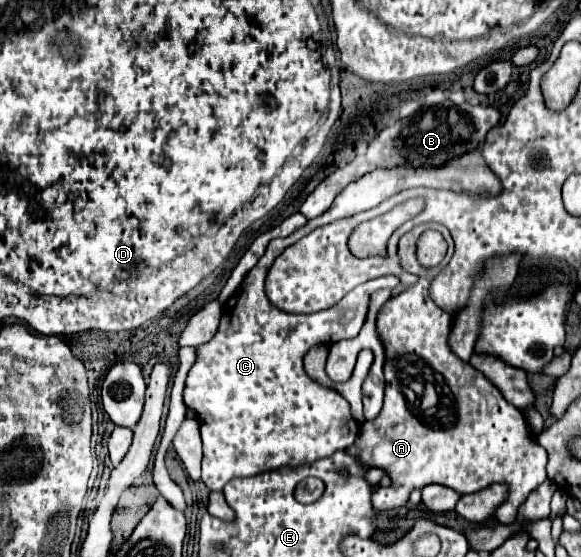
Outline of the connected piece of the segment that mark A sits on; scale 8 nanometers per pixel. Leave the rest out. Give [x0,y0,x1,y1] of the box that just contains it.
[346,281,548,525]

